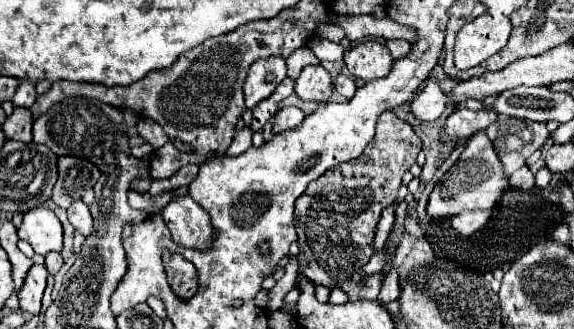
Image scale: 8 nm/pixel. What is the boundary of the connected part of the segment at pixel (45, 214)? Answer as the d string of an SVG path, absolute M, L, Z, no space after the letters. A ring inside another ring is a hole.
M35 207L25 213L23 225L19 227L19 239L31 243L35 253L47 255L49 251L61 251L63 247L63 227L55 211L45 207Z

